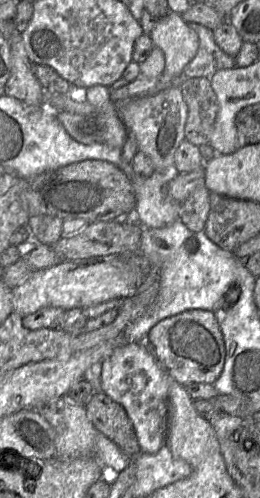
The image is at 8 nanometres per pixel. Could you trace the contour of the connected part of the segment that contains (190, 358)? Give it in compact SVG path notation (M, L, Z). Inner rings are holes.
M193 309L164 318L148 332L146 344L169 377L183 386L213 384L224 367L226 348L218 312Z

